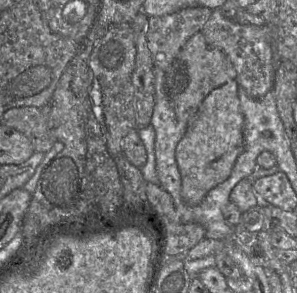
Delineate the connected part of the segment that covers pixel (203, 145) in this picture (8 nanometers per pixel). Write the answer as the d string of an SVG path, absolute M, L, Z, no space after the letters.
M236 79L212 90L188 123L176 147L176 161L181 175L181 196L190 205L200 204L206 194L231 174L244 149L244 116L240 107Z

